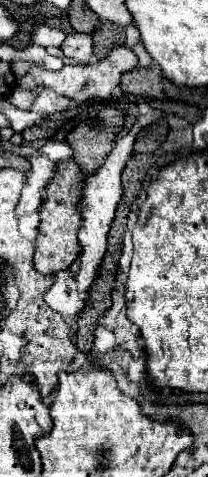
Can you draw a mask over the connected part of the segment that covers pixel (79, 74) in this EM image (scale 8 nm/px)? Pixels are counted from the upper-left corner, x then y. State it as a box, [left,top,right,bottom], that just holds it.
[18,46,138,102]

